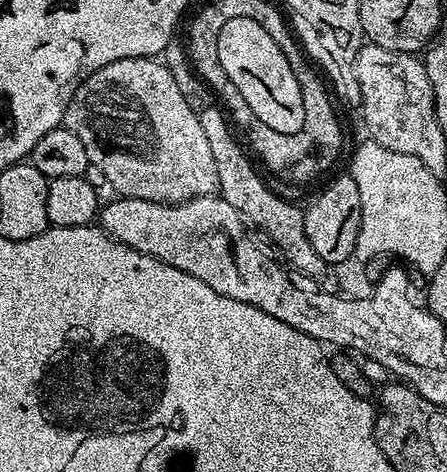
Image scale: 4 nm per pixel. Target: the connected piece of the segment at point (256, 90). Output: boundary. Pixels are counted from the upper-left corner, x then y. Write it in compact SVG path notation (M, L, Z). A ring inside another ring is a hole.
M231 18L231 22L225 23L223 25L223 30L219 30L217 41L219 42L219 61L226 70L232 91L236 93L236 95L243 97L244 101L247 102L247 105L251 106L251 111L255 114L255 118L259 118L264 125L271 126L272 130L275 130L279 134L295 134L298 132L303 126L303 94L299 90L299 82L293 73L293 61L287 58L287 54L279 46L279 42L275 38L271 38L271 34L262 26L262 24L255 22L251 18Z

